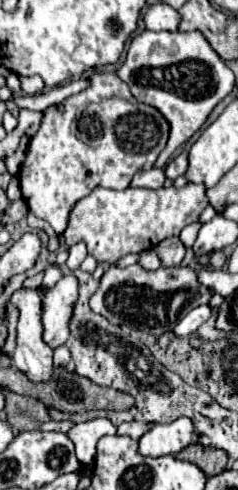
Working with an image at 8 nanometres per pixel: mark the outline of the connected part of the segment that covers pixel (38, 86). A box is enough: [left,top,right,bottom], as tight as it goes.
[21,76,45,94]

